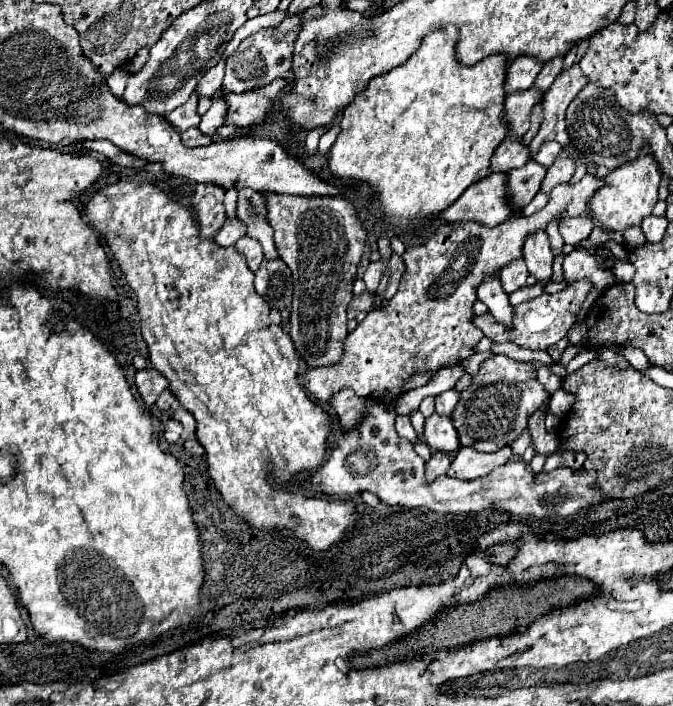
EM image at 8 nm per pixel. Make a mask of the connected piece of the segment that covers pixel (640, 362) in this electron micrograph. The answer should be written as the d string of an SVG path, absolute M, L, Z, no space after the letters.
M606 344L606 348L614 348L614 350L622 352L630 364L636 364L636 368L638 368L638 370L640 370L640 368L650 366L650 364L648 364L648 360L646 360L646 356L644 356L640 350L636 350L636 348L620 348L620 346L616 346L616 344Z

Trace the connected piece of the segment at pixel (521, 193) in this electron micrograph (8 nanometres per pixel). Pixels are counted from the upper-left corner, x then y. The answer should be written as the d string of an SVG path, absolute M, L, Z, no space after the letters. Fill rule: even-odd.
M530 160L526 166L510 170L508 172L508 188L512 204L518 208L524 208L540 190L540 182L546 174L544 166L538 166L538 162Z

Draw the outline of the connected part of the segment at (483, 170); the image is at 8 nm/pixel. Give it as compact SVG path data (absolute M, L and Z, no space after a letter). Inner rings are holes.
M444 26L440 30L434 30L430 32L428 36L424 36L422 40L422 46L400 66L392 68L390 72L382 74L382 76L376 76L374 80L370 80L368 88L358 94L354 98L354 102L344 110L344 116L340 120L340 134L336 138L336 142L332 144L330 152L328 152L328 168L332 172L334 178L340 178L340 180L358 180L358 182L364 182L368 184L374 194L368 202L370 208L378 210L380 216L384 218L384 222L392 224L392 228L400 230L400 232L412 232L412 234L422 234L424 228L426 228L426 222L428 218L432 216L438 216L442 210L446 210L470 184L474 184L476 180L482 180L490 174L488 166L490 166L490 158L494 154L494 150L498 148L498 144L506 138L506 124L502 122L502 106L504 106L504 78L506 78L506 58L504 56L488 56L484 60L480 60L478 64L474 66L460 66L454 58L454 46L456 46L456 28L454 26Z

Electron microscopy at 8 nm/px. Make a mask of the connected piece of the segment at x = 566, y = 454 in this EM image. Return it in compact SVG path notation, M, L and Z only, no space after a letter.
M558 450L554 454L548 456L546 464L544 464L544 472L550 472L550 470L556 470L556 468L572 468L572 470L578 470L586 460L586 454L582 452L572 452L572 450Z

